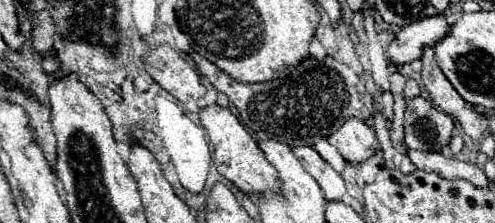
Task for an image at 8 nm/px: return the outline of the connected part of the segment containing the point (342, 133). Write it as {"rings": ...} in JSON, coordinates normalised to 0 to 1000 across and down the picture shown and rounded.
{"rings":[[[705,529],[661,628],[705,726],[733,726],[733,717],[741,717],[758,682],[758,646],[762,646],[758,583],[745,574],[725,529]]]}

